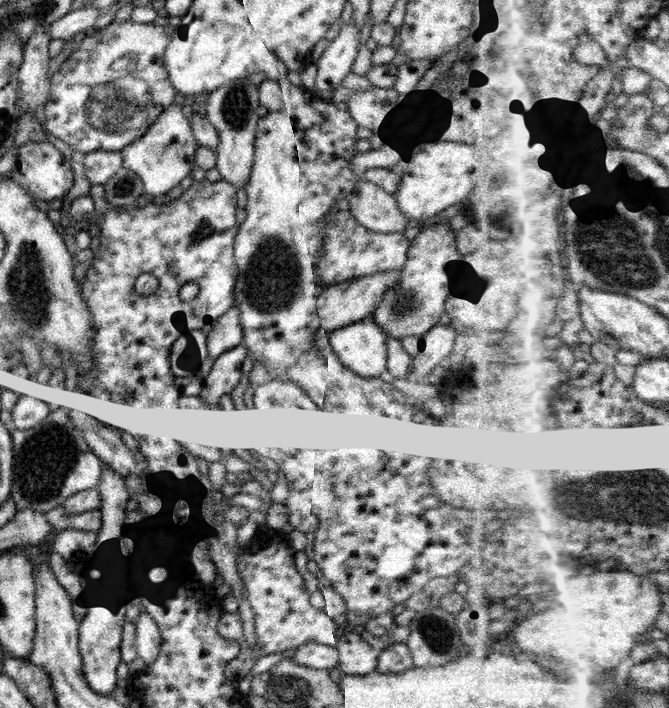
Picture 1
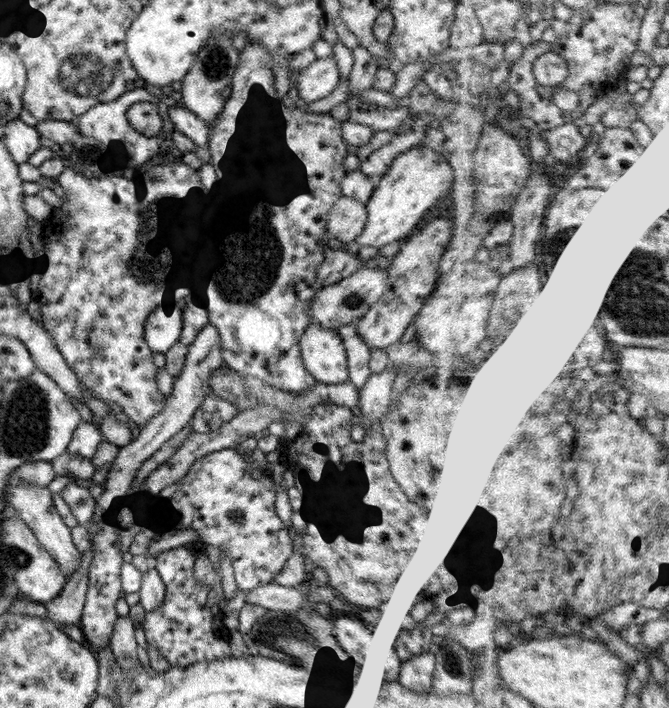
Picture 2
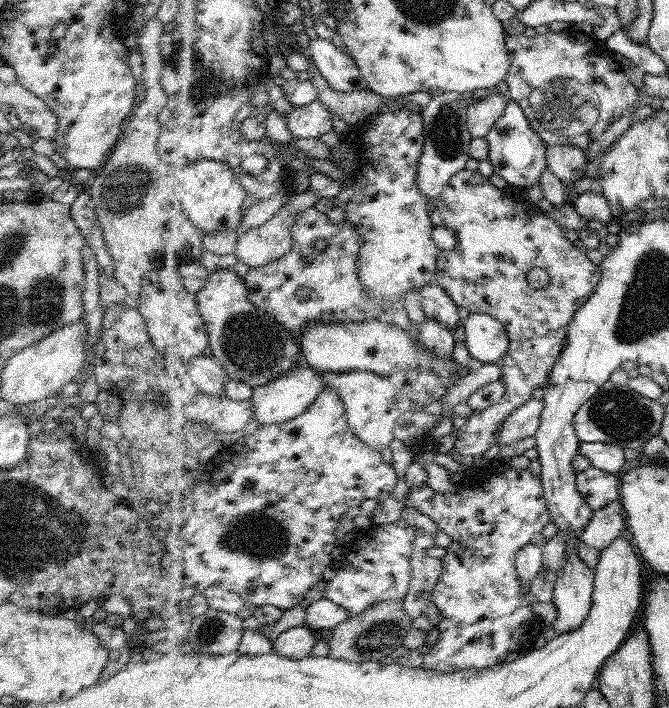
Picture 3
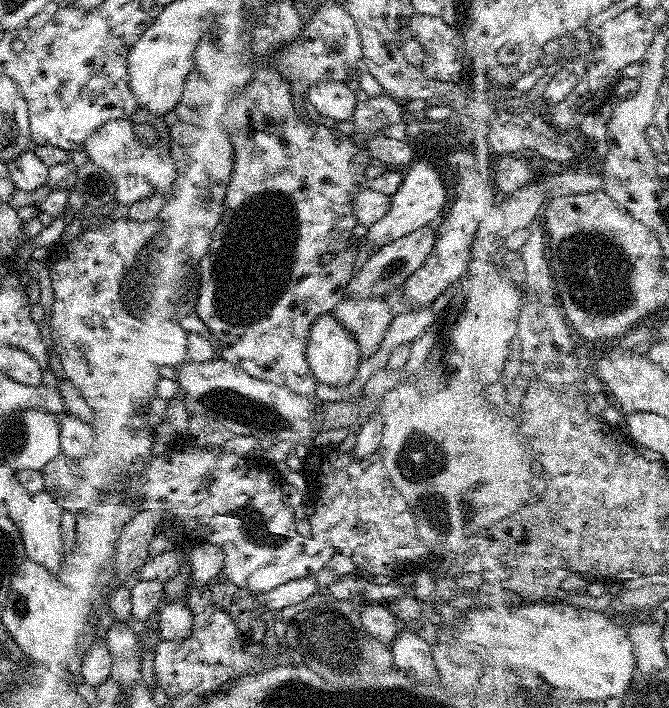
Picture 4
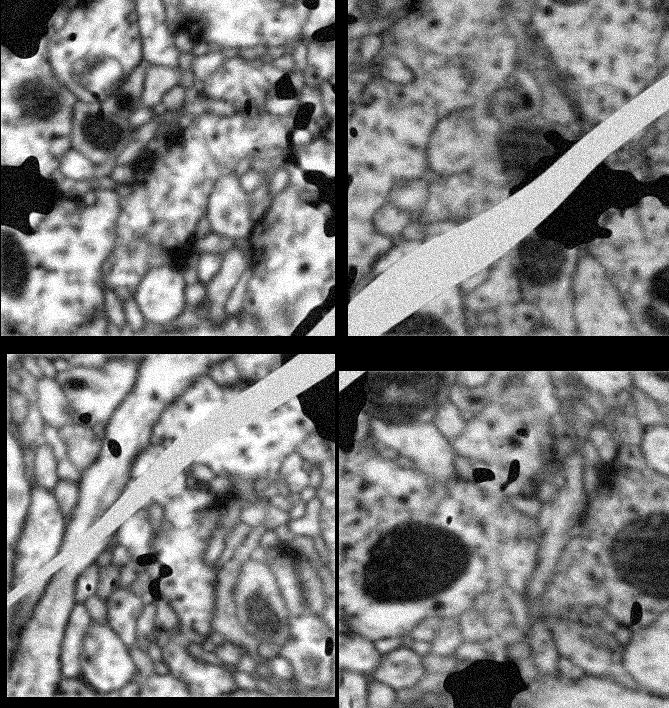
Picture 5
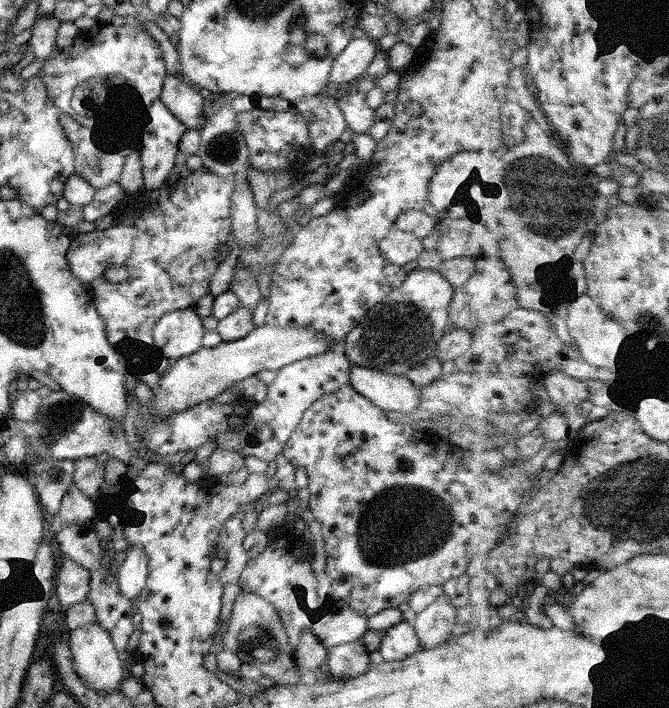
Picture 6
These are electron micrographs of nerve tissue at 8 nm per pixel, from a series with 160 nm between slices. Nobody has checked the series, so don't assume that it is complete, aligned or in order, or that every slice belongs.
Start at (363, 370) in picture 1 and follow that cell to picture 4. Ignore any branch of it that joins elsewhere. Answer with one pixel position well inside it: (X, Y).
(332, 359)

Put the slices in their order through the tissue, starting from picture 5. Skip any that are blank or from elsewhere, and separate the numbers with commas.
5, 6, 3, 1, 2, 4

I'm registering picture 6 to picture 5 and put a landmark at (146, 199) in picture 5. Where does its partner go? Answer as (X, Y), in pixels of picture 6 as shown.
(152, 238)

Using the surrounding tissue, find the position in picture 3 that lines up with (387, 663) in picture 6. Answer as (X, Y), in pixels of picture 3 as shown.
(265, 657)

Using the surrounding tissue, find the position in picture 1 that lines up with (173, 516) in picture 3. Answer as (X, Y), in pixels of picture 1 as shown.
(478, 508)

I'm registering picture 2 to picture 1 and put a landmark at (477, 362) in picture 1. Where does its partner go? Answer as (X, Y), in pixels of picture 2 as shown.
(439, 379)

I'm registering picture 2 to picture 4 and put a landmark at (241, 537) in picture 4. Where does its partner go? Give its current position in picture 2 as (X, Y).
(212, 528)

